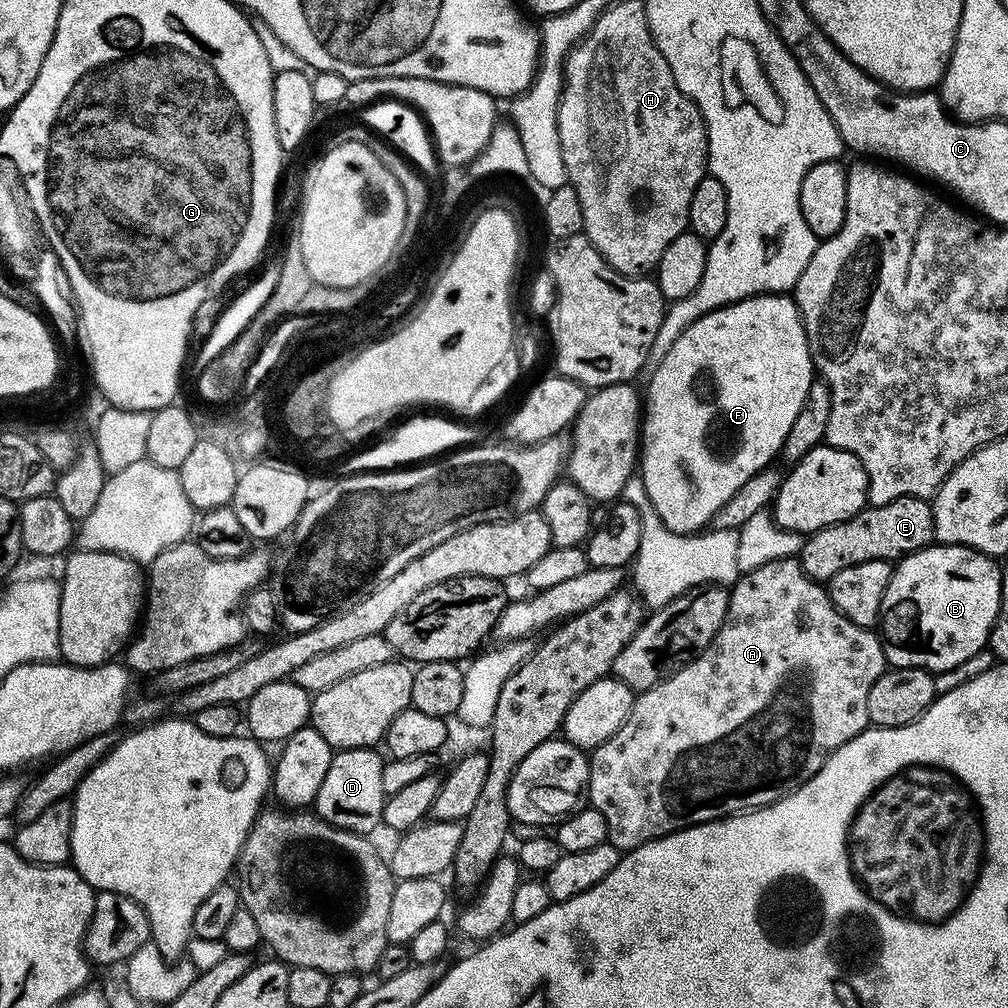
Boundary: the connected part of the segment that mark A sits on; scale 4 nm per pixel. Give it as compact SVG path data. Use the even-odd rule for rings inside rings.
M784 559L772 562L766 562L765 565L758 566L757 569L743 573L735 584L731 585L728 594L728 613L724 619L724 625L718 630L718 634L710 642L710 646L706 646L706 650L702 650L691 662L685 664L675 672L673 676L667 676L658 686L654 686L650 690L639 693L632 701L632 709L626 718L626 722L622 722L622 726L618 726L618 730L610 738L606 738L606 742L602 742L597 748L591 749L590 759L588 761L588 798L587 803L591 807L597 808L602 814L602 818L606 818L608 823L608 843L619 848L621 853L632 851L632 849L642 846L651 840L660 840L664 836L669 836L672 832L680 832L683 828L692 828L696 824L709 824L711 820L723 820L729 816L738 816L742 812L754 812L757 808L765 808L767 804L778 802L782 797L789 796L795 788L802 787L812 775L820 769L828 760L828 755L836 748L840 748L846 742L850 742L858 734L862 734L864 729L869 727L868 711L866 710L866 698L870 698L870 686L874 686L874 682L878 682L878 678L886 670L886 661L884 659L884 645L881 637L877 635L873 629L863 628L862 626L854 626L850 622L850 618L846 618L834 606L834 602L828 597L828 589L819 580L811 580L804 573L804 567L800 565L799 559Z

